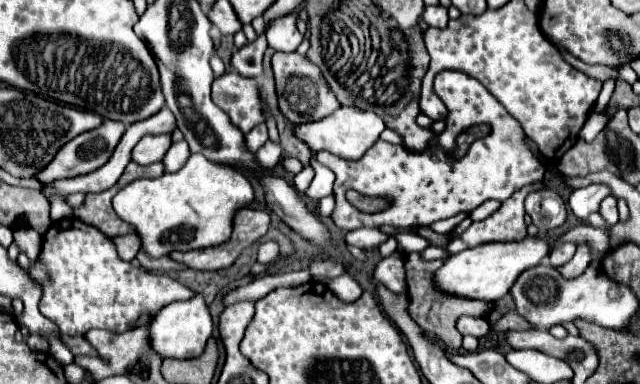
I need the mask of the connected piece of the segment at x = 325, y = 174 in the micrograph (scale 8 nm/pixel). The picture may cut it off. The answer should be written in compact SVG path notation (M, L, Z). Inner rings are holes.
M312 160L310 164L312 164L316 176L314 176L310 188L306 190L306 196L312 198L312 200L320 200L324 196L330 196L332 194L332 184L334 184L334 172L330 172L330 168L324 168L316 160Z

